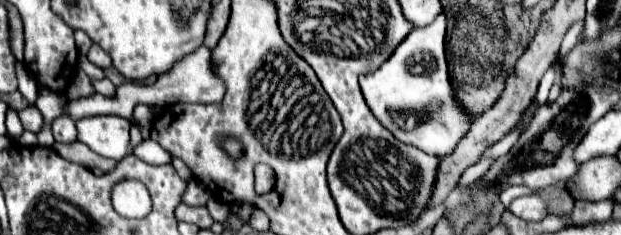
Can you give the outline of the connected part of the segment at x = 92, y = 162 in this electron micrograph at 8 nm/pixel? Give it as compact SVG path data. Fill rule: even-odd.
M77 141L77 143L71 143L71 145L59 145L59 143L55 143L53 149L55 149L63 159L67 159L67 161L71 161L71 163L79 163L79 165L83 165L83 167L97 167L97 169L101 169L103 173L109 173L109 171L115 169L115 165L117 165L117 161L107 161L107 159L99 157L97 153L91 153L91 149L87 149L87 145L79 143L79 141Z

